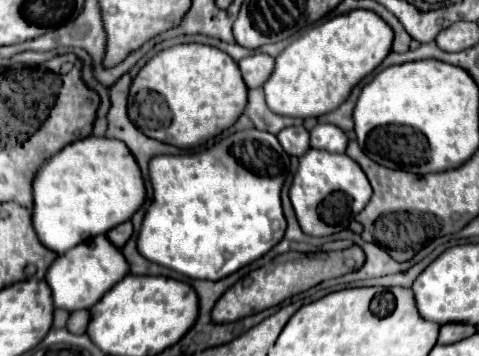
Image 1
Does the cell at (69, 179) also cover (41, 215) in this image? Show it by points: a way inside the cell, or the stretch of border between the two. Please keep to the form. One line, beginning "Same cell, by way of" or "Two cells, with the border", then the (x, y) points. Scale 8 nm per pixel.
Same cell, by way of (57, 212)

